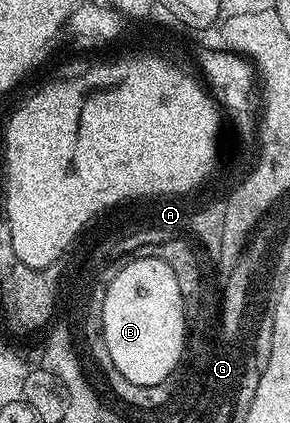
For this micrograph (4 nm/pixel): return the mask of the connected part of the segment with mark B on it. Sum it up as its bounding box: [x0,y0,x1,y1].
[102,256,183,388]

